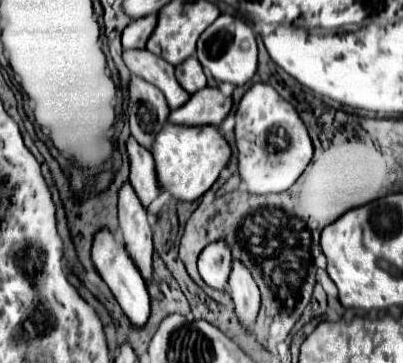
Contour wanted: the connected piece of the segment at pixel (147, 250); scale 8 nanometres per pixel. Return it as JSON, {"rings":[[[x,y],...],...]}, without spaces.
{"rings":[[[127,183],[119,191],[119,227],[123,233],[125,249],[137,269],[141,269],[141,277],[145,283],[151,283],[153,277],[153,241],[151,241],[151,225],[147,219],[147,211],[143,209],[137,195],[133,195],[133,187]]]}

